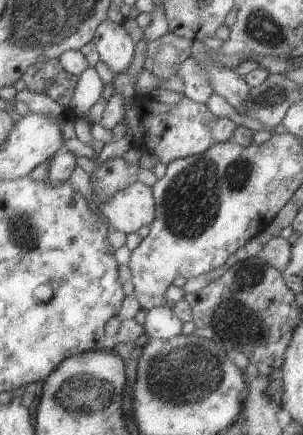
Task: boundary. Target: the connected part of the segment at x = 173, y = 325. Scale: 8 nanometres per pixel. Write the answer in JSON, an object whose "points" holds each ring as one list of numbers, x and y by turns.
{"points":[[165,305,146,311,144,334,149,339,169,340,181,332,182,322]]}

